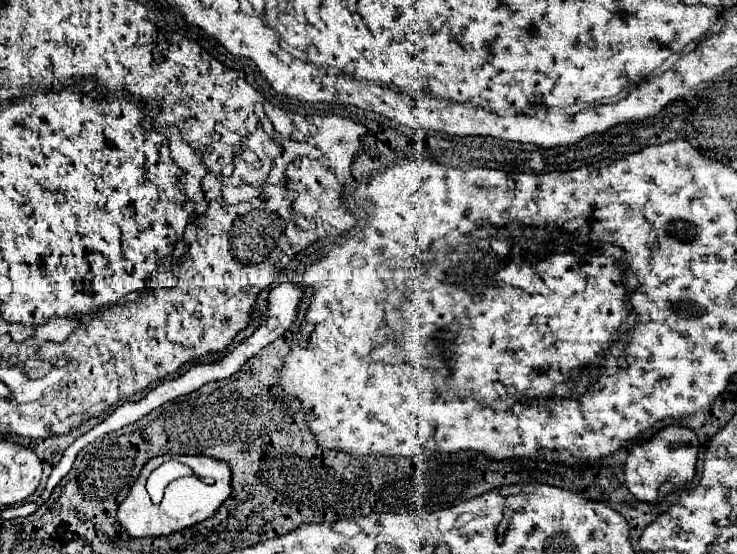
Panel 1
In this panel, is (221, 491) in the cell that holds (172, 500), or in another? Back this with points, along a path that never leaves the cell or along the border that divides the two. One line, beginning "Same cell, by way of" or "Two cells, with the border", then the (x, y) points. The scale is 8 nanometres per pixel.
Same cell, by way of (197, 501)

